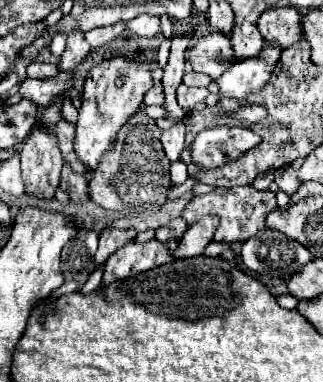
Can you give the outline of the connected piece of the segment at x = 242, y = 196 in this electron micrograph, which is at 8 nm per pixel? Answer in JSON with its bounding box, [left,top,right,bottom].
[182,185,276,243]

